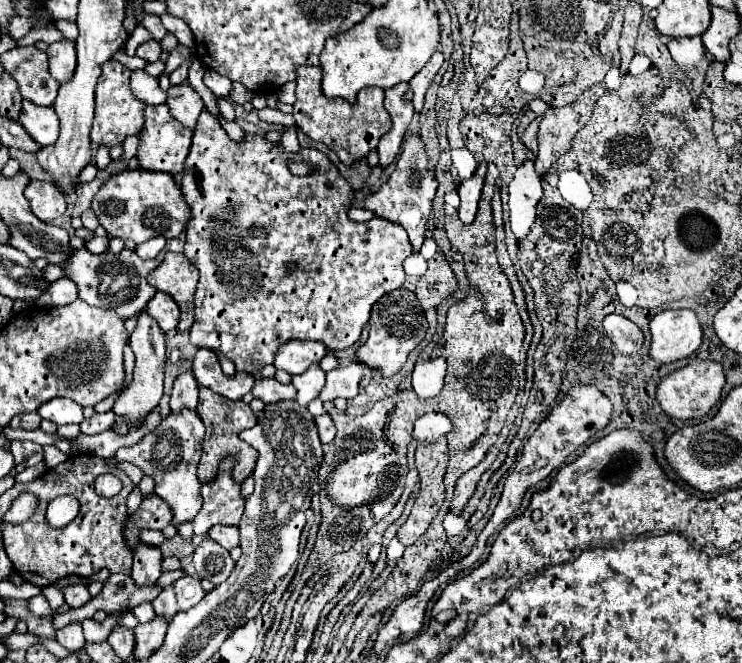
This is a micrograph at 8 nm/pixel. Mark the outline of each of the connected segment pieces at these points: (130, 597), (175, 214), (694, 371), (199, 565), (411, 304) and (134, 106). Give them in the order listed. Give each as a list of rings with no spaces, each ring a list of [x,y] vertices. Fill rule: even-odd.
[[[116,573],[116,575],[110,575],[110,579],[104,583],[102,593],[92,597],[88,605],[80,609],[70,609],[68,613],[52,613],[52,625],[54,629],[62,629],[68,623],[84,621],[92,617],[98,609],[104,609],[106,613],[112,613],[118,609],[132,609],[138,603],[152,601],[160,591],[162,587],[156,587],[156,585],[136,587],[130,575]]]
[[[122,171],[110,175],[110,179],[100,187],[96,197],[92,199],[90,207],[100,225],[108,231],[108,235],[122,241],[134,241],[136,245],[152,239],[152,237],[178,237],[188,221],[188,205],[174,185],[174,177],[160,171]]]
[[[690,359],[688,365],[682,369],[662,377],[658,383],[656,399],[660,401],[660,407],[676,419],[700,419],[704,417],[720,399],[722,389],[726,383],[724,367],[718,361],[702,361],[702,359]]]
[[[208,537],[194,549],[192,559],[194,559],[194,567],[196,567],[196,573],[200,575],[200,579],[208,579],[214,585],[224,583],[236,565],[232,561],[230,553]]]
[[[394,289],[374,303],[368,327],[370,327],[370,337],[356,351],[356,359],[366,363],[372,369],[380,369],[382,375],[390,377],[406,363],[406,357],[410,355],[410,351],[422,341],[422,337],[428,329],[428,321],[412,291]]]
[[[106,61],[102,65],[102,75],[98,77],[98,83],[96,83],[94,101],[96,101],[96,117],[90,133],[92,143],[114,147],[114,145],[122,145],[126,137],[140,133],[144,123],[144,115],[142,115],[144,103],[134,99],[130,91],[130,71],[124,65],[116,61]]]

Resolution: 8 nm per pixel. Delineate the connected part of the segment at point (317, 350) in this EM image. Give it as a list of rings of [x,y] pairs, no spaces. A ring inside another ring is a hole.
[[[288,341],[276,353],[276,369],[284,369],[290,375],[302,373],[312,363],[318,363],[328,353],[328,347],[320,341]]]

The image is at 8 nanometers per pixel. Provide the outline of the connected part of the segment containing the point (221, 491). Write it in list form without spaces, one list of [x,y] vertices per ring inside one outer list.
[[[228,455],[220,461],[216,479],[202,485],[204,505],[196,519],[192,521],[196,535],[206,535],[208,529],[216,523],[220,525],[238,525],[244,513],[244,497],[240,483],[234,481],[232,471],[236,457]]]

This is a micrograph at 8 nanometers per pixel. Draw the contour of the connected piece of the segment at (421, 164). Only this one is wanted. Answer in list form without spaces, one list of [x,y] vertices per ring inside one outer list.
[[[408,137],[402,145],[402,155],[400,155],[390,179],[366,201],[353,200],[351,207],[366,207],[374,215],[402,225],[408,231],[410,243],[416,253],[424,241],[424,229],[426,229],[426,221],[428,221],[428,215],[432,209],[432,199],[436,193],[436,187],[438,187],[436,179],[428,175],[428,157],[424,151],[424,143],[420,141],[420,137]]]

